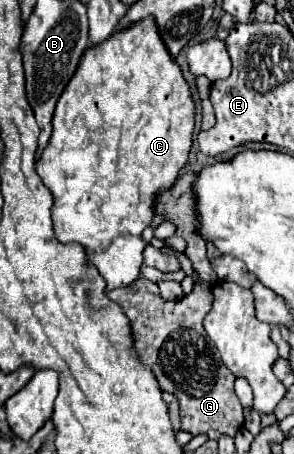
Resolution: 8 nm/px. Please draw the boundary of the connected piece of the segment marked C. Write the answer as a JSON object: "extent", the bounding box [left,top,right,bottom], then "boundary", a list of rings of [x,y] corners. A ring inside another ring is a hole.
{"extent":[36,20,194,290],"boundary":[[[140,20],[138,24],[134,24],[134,28],[128,28],[126,32],[118,32],[118,36],[112,34],[102,44],[88,48],[88,52],[82,56],[82,64],[78,64],[78,72],[72,76],[70,84],[64,88],[56,104],[52,126],[54,130],[52,130],[50,142],[44,148],[40,160],[36,162],[36,172],[42,178],[42,184],[52,192],[52,198],[54,198],[54,206],[52,206],[54,234],[60,242],[78,242],[80,246],[84,246],[88,262],[98,268],[100,276],[108,284],[108,290],[128,286],[140,276],[140,266],[144,262],[142,252],[146,248],[146,242],[142,240],[142,230],[154,218],[154,204],[156,204],[158,194],[172,188],[172,184],[178,178],[180,168],[188,162],[188,152],[192,146],[192,130],[194,130],[194,102],[190,98],[190,86],[184,80],[174,58],[166,52],[166,48],[162,48],[162,40],[158,40],[158,32],[154,32],[154,20]]]}

